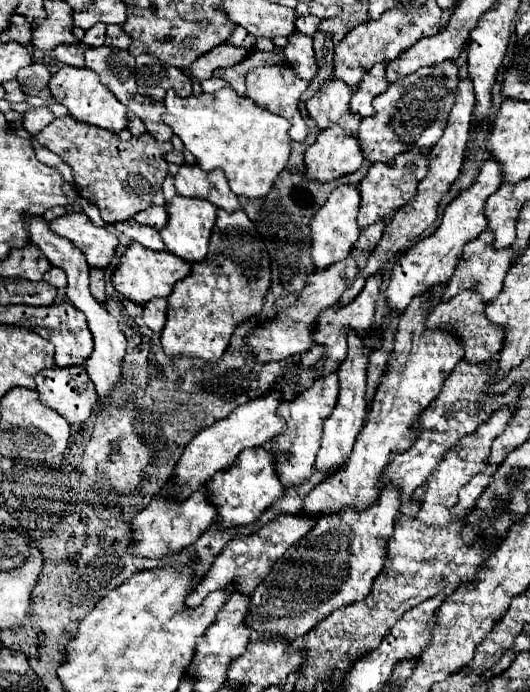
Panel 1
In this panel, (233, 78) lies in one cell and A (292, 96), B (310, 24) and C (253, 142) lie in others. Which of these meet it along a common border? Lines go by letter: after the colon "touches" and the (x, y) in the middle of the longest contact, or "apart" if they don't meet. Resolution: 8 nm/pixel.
A: touches (244, 82)
B: apart
C: touches (235, 90)

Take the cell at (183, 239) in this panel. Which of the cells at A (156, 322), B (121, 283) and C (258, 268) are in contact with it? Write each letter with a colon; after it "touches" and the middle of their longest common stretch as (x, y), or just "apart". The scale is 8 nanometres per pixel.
A: apart
B: touches (178, 256)
C: touches (209, 239)

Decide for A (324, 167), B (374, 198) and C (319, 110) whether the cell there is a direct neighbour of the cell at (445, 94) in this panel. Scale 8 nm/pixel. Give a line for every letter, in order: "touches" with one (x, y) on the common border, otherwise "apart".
A: touches (359, 146)
B: touches (398, 155)
C: touches (358, 125)

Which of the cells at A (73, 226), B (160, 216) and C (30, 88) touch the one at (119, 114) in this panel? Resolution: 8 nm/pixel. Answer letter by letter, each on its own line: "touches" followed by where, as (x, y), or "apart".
A: apart
B: apart
C: touches (49, 88)

